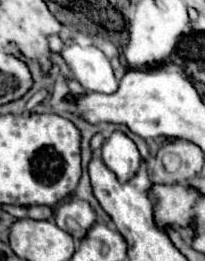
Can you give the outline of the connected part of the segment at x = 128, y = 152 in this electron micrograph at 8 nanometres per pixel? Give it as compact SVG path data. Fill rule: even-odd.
M115 130L101 146L103 162L117 174L119 182L129 182L141 164L141 154L135 142L121 130Z

